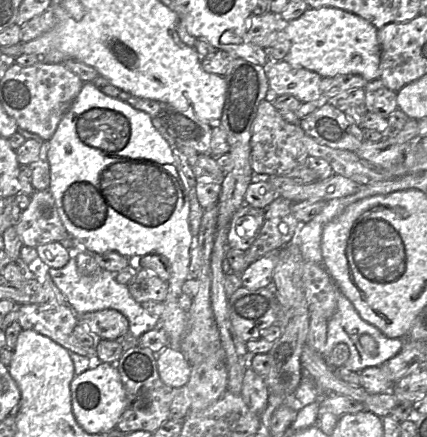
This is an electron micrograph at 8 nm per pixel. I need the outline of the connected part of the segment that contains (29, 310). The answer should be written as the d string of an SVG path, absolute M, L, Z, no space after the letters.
M50 303L18 304L16 311L17 322L23 329L45 335L69 352L99 361L95 348L83 346L74 336L74 327L79 321L70 306Z

